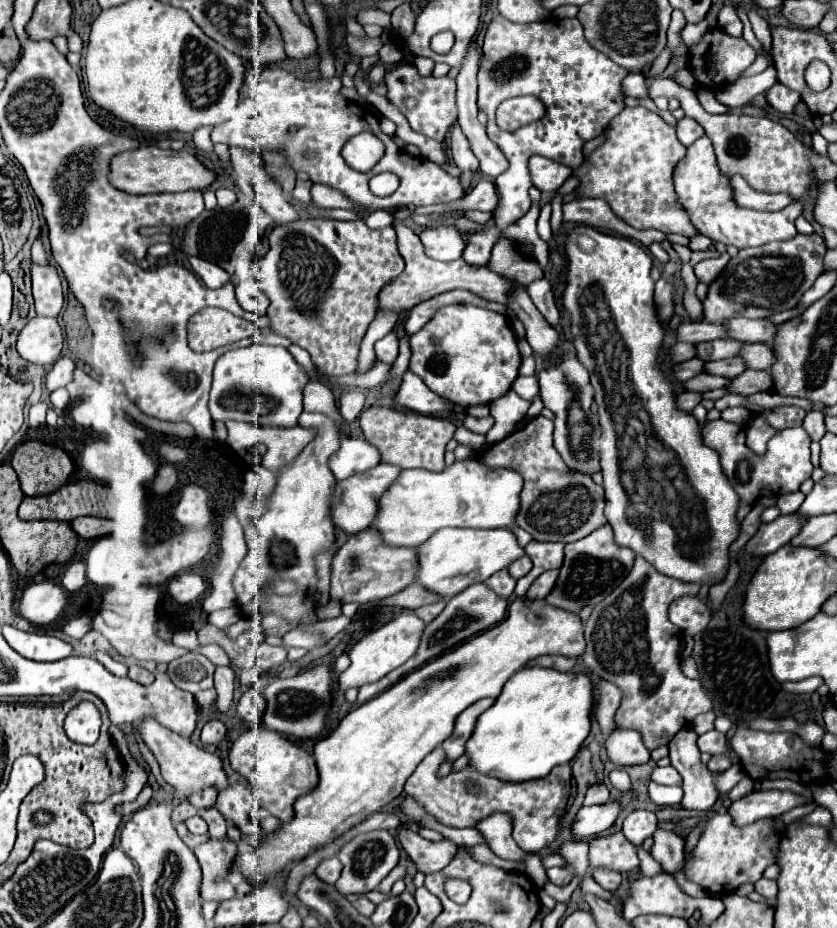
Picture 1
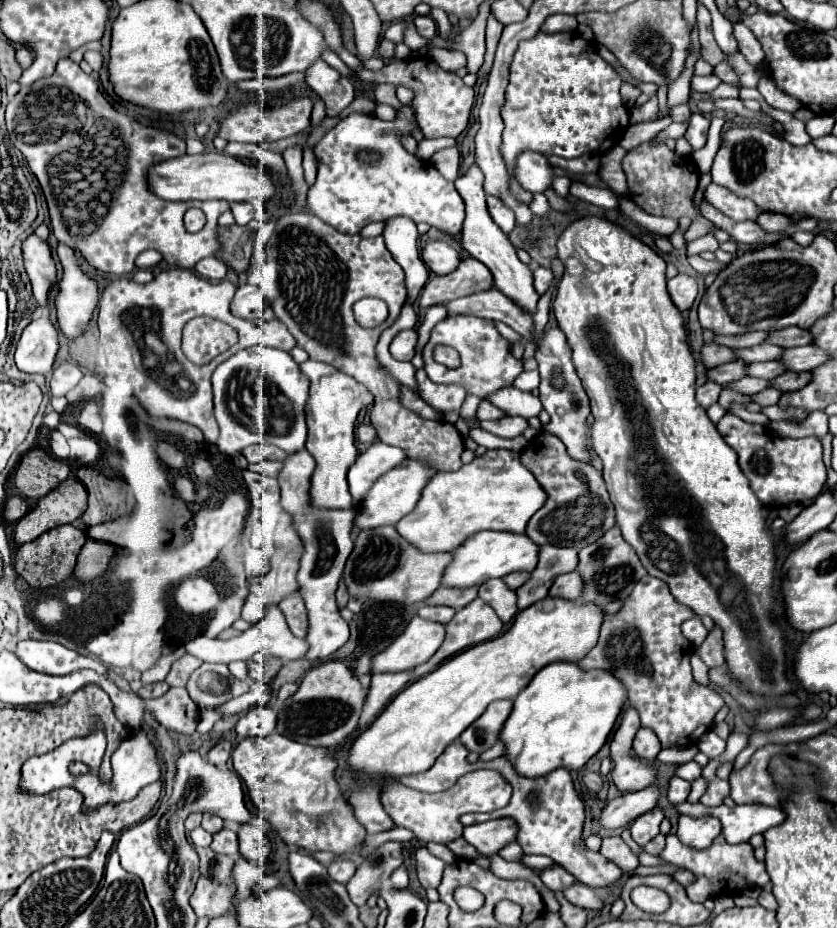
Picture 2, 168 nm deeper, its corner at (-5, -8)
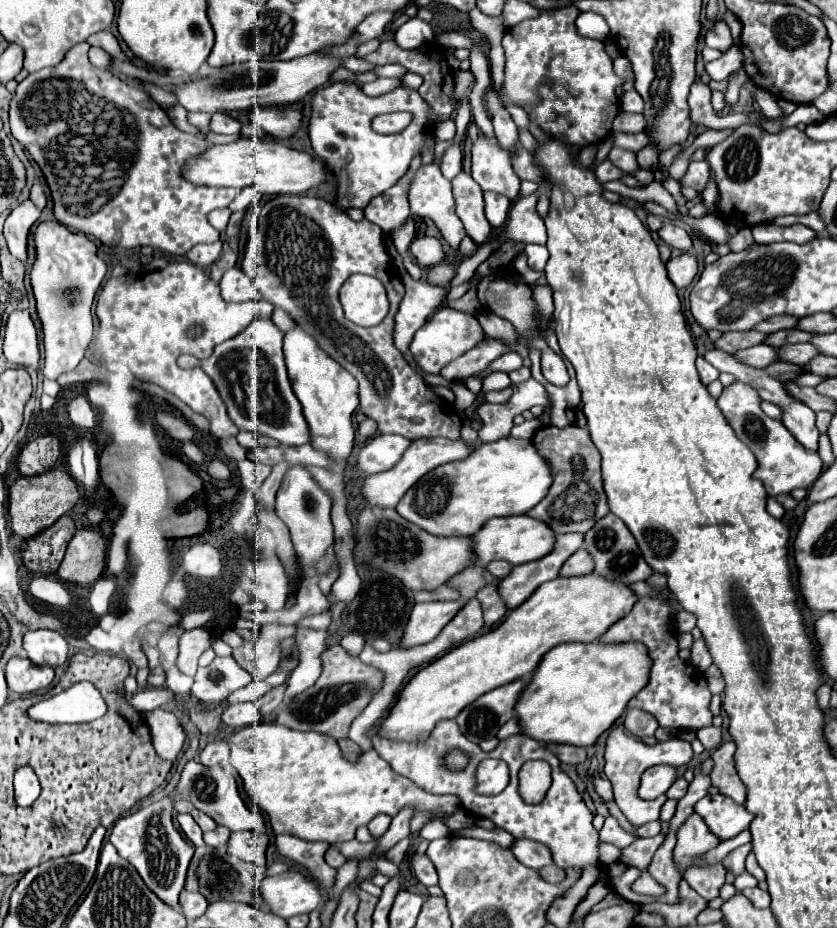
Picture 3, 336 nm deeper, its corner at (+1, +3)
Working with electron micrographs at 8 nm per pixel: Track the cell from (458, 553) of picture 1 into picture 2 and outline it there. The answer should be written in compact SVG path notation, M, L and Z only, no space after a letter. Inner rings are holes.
M480 531L472 535L466 543L462 543L454 551L454 561L448 565L446 575L442 583L446 587L472 587L472 585L482 585L492 577L504 577L514 571L534 571L538 565L538 551L540 547L528 537L528 535L516 535L510 531Z

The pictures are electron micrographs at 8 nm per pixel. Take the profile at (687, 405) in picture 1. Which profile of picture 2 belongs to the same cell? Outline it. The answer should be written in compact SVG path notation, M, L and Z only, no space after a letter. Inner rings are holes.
M706 381L704 385L700 385L700 387L696 389L696 399L698 399L698 403L700 403L704 409L708 409L712 403L718 401L720 391L722 391L722 385L720 385L720 383Z

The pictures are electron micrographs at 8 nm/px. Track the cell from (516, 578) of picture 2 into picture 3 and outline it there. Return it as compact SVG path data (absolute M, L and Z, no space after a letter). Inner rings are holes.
M496 560L496 562L490 562L490 564L486 566L486 570L488 570L494 578L502 580L502 578L506 578L506 576L510 574L512 564L508 564L508 562L504 562L504 560Z

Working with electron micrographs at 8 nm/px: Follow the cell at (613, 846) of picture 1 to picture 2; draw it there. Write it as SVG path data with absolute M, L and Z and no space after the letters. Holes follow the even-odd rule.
M612 835L612 837L606 837L602 841L602 847L600 847L600 853L614 861L622 871L632 871L636 869L640 863L638 863L638 857L630 851L630 847L622 841L620 835Z

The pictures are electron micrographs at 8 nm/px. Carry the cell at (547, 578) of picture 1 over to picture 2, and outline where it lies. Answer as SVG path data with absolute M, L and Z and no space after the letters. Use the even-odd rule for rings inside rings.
M578 571L560 575L554 585L550 587L550 595L552 597L562 597L562 599L578 599L578 595L582 595L582 575L578 575Z

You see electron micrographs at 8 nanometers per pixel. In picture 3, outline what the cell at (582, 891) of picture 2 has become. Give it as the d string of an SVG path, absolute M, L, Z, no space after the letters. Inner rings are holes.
M552 866L552 868L542 868L540 870L540 876L544 876L544 880L548 880L552 884L560 884L566 878L566 872L562 868Z

